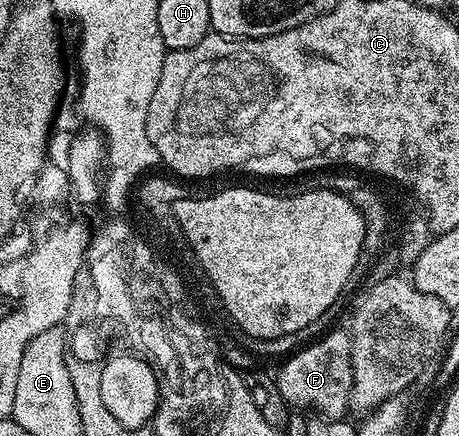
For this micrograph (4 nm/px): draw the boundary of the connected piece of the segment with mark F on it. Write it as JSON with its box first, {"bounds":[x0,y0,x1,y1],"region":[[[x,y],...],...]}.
{"bounds":[277,331,353,420],"region":[[[328,331],[311,340],[306,346],[292,352],[282,361],[277,383],[285,402],[295,410],[320,408],[328,420],[341,420],[351,407],[353,366],[351,365],[351,338],[346,331]]]}

